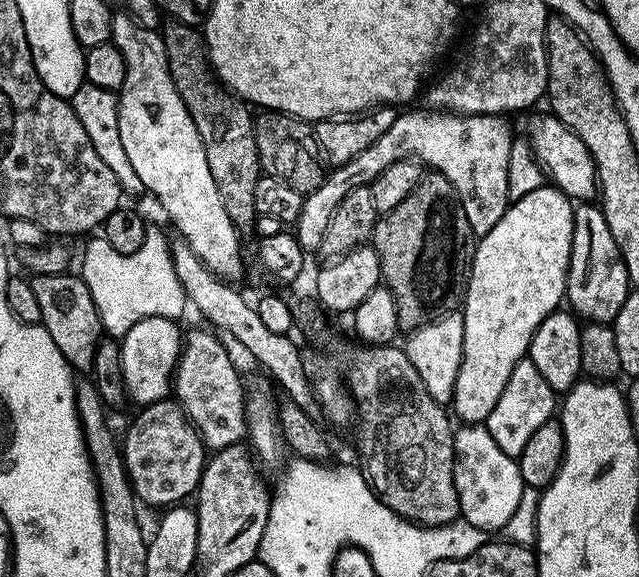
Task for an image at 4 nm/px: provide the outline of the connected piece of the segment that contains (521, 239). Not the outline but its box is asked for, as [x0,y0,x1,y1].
[451,186,574,425]

